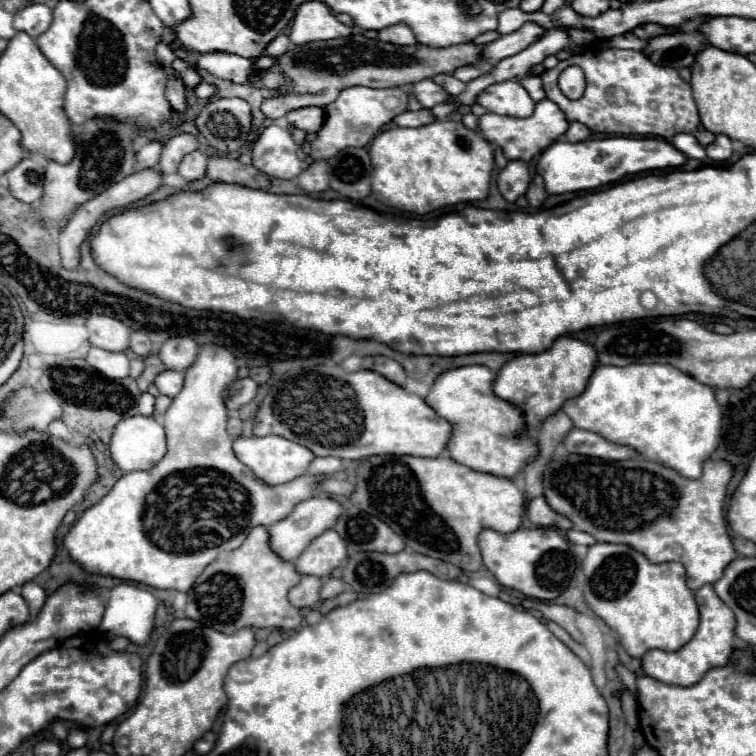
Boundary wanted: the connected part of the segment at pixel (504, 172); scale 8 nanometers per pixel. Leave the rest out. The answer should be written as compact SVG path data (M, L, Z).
M509 161L509 165L501 169L497 177L499 191L509 203L515 203L517 197L527 193L529 181L531 181L531 171L529 171L529 165L525 165L523 161Z

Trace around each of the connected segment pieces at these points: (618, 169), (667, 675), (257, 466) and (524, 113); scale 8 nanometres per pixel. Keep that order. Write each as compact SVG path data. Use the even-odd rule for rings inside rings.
M607 137L607 139L587 139L579 143L555 141L549 145L537 161L537 173L545 181L545 189L551 195L589 191L607 183L615 183L625 175L635 175L641 171L681 167L687 161L671 143L663 139L637 139L637 137Z
M705 585L703 589L699 589L695 593L695 599L697 599L699 613L701 613L701 625L699 625L697 633L693 635L693 639L687 645L683 645L677 653L665 653L659 649L647 651L641 659L643 675L653 677L667 685L689 687L689 685L699 683L707 671L727 665L727 661L733 653L733 645L735 645L735 633L733 633L735 615L731 613L731 609L727 609L727 605L723 605L723 601L719 601L719 597L715 597L715 591L711 585Z
M279 435L237 437L233 441L233 451L235 451L237 459L243 465L247 465L257 479L261 479L269 485L281 485L281 483L287 483L287 481L293 481L293 479L305 475L309 463L315 459L315 455L307 447L303 447L295 441L289 441L285 437L279 437Z
M501 81L489 85L479 97L477 103L485 107L489 113L513 115L513 117L529 117L535 109L529 93L517 81Z

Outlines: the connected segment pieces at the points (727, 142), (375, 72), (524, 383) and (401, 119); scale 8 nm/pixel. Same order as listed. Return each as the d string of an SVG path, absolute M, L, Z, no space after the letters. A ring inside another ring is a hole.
M717 135L717 139L705 147L707 157L713 161L727 161L733 151L733 141L727 135Z
M355 33L349 37L339 37L331 41L313 41L299 47L289 49L277 59L283 73L291 77L291 89L287 95L279 95L273 99L263 101L261 111L269 119L279 119L293 109L301 107L327 107L339 91L355 85L363 87L401 87L409 83L417 83L439 73L451 73L463 65L477 65L479 63L481 47L473 43L433 49L427 45L411 45L411 47L397 47L391 43L383 43L375 37L365 37L363 33Z
M559 337L551 349L531 355L531 353L519 353L513 359L509 359L497 379L495 379L495 393L497 397L521 407L525 411L525 419L529 429L537 429L539 423L549 417L551 413L555 413L557 409L561 409L565 399L571 397L579 397L587 383L589 377L593 375L595 367L599 365L597 359L597 351L593 345L573 339L573 337Z
M419 109L419 111L405 111L399 117L393 119L399 127L421 127L421 125L429 125L435 121L433 113L429 109Z

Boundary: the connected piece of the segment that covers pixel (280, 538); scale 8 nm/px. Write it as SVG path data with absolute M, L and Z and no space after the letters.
M319 495L319 497L311 497L307 501L301 501L289 517L285 517L283 521L275 523L269 527L271 533L271 547L285 559L285 561L295 561L295 557L299 557L299 553L303 553L303 549L323 531L331 529L335 525L335 521L339 521L339 517L343 515L343 507L339 501Z

